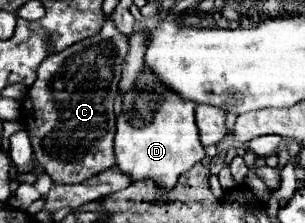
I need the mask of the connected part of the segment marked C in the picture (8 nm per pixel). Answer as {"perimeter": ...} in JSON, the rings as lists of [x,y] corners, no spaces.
{"perimeter":[[[105,18],[105,24],[101,28],[99,34],[91,36],[91,38],[85,38],[77,44],[71,44],[69,48],[65,48],[63,52],[57,52],[57,54],[49,54],[39,70],[37,70],[37,80],[33,82],[33,86],[29,88],[27,92],[27,100],[23,102],[23,120],[25,120],[25,128],[29,132],[29,138],[31,138],[31,146],[33,146],[33,158],[35,158],[35,164],[41,172],[47,172],[49,178],[55,182],[55,184],[81,184],[89,178],[93,178],[95,174],[115,166],[115,156],[113,156],[113,136],[115,136],[115,114],[113,114],[113,102],[115,102],[115,96],[117,96],[117,84],[121,80],[121,62],[125,58],[125,54],[129,52],[129,36],[119,32],[119,28],[115,26],[113,18]]]}

